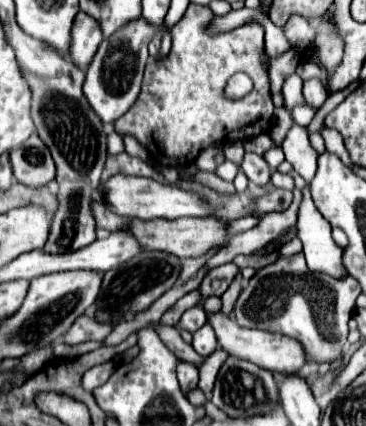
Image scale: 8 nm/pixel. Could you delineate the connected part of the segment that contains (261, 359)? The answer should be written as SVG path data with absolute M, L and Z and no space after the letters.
M221 310L213 312L213 314L207 314L207 322L213 326L219 346L225 352L229 352L229 356L249 360L249 362L253 362L257 366L263 366L263 368L271 370L271 372L283 372L283 370L285 372L299 372L303 368L303 364L307 362L303 346L297 340L289 338L289 336L271 334L271 332L265 332L265 330L257 330L257 328L241 328L235 322L233 316L223 314Z

